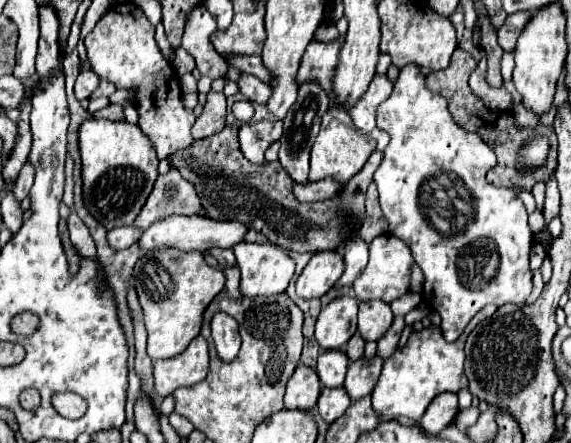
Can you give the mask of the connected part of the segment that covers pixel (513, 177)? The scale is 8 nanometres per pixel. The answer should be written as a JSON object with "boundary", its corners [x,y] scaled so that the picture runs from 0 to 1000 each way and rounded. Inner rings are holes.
{"boundary":[[[797,111],[793,129],[790,129],[790,142],[786,151],[779,151],[776,160],[755,160],[744,178],[744,196],[758,210],[769,210],[772,219],[783,223],[786,233],[786,255],[790,264],[818,296],[832,296],[846,309],[846,318],[856,323],[856,332],[863,332],[867,350],[870,350],[870,377],[853,395],[853,409],[867,422],[895,422],[898,409],[909,409],[912,400],[919,404],[933,404],[937,413],[940,409],[958,409],[958,400],[968,391],[972,377],[958,377],[954,391],[947,386],[923,386],[923,381],[905,381],[905,354],[909,354],[909,341],[912,341],[912,327],[919,323],[919,314],[926,314],[926,305],[916,305],[912,291],[902,282],[898,273],[898,260],[895,255],[870,248],[853,248],[853,242],[842,233],[842,223],[821,201],[821,169],[825,160],[835,151],[835,138],[811,111]],[[881,257],[881,260],[877,260]]]}

